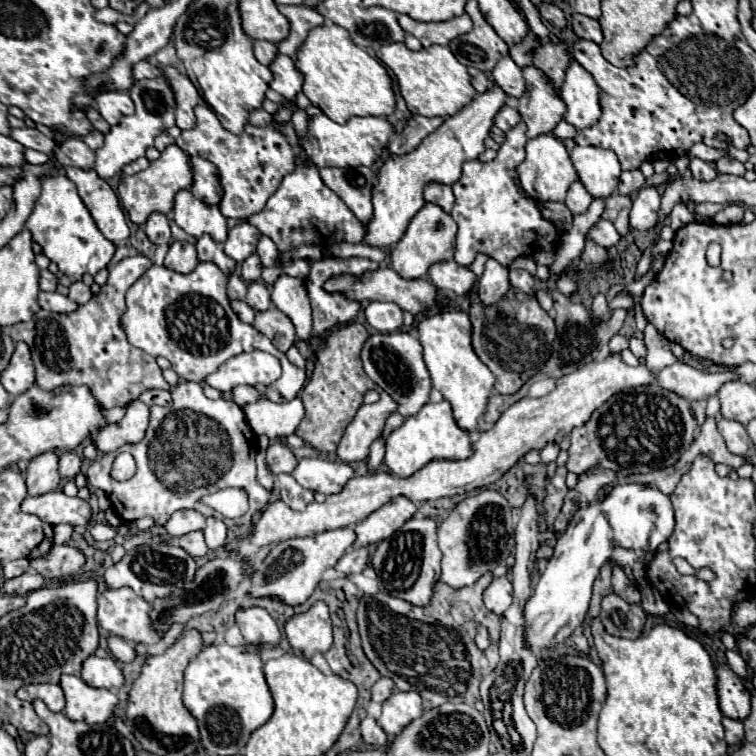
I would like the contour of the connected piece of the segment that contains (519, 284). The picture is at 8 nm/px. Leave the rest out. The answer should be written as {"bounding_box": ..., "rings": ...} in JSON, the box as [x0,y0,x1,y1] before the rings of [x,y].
{"bounding_box":[510,270,534,294],"rings":[[[510,270],[510,284],[522,292],[534,294],[534,276],[526,270]]]}

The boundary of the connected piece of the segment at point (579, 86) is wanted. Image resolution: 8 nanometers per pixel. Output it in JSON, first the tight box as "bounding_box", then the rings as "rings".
{"bounding_box":[560,62,600,130],"rings":[[[572,62],[566,70],[566,78],[560,88],[560,98],[566,104],[564,120],[576,130],[594,126],[600,118],[598,92],[600,90],[594,78],[578,62]]]}

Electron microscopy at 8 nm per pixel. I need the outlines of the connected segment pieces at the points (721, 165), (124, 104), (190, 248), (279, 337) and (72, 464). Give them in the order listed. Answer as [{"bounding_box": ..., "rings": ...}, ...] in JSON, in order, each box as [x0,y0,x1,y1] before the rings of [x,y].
[{"bounding_box":[716,156,746,176],"rings":[[[722,156],[720,160],[716,160],[716,170],[720,174],[734,174],[734,176],[744,176],[744,172],[746,172],[742,162],[728,158],[728,156]]]},{"bounding_box":[96,92,134,124],"rings":[[[102,92],[96,98],[96,108],[108,124],[118,124],[122,116],[134,112],[134,102],[132,102],[128,92],[126,94]]]},{"bounding_box":[164,242,198,274],"rings":[[[172,242],[170,244],[170,250],[164,260],[166,268],[180,272],[180,274],[188,274],[196,268],[196,264],[198,264],[198,258],[196,258],[194,244],[190,244],[190,242]]]},{"bounding_box":[252,306,296,352],"rings":[[[270,306],[264,312],[256,312],[256,318],[254,318],[254,324],[252,326],[258,332],[262,332],[266,338],[270,338],[270,342],[280,352],[286,352],[296,342],[294,324],[276,306]]]},{"bounding_box":[58,452,82,478],"rings":[[[64,452],[60,456],[60,464],[58,464],[58,470],[64,478],[74,478],[82,468],[82,458],[76,456],[74,452]]]}]

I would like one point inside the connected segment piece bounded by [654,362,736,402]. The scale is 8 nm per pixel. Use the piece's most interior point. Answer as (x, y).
(687, 382)

